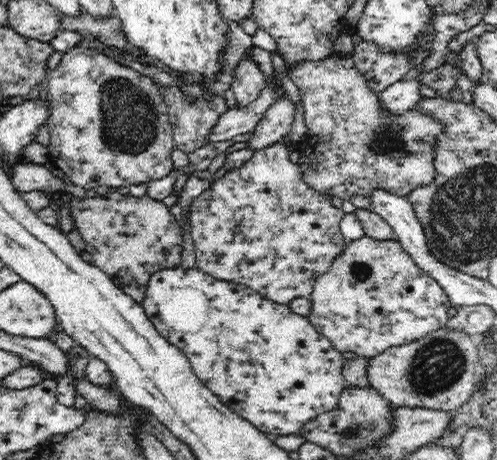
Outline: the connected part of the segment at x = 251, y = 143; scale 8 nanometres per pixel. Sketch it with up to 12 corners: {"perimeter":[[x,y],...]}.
{"perimeter":[[276,99],[252,130],[247,148],[256,152],[292,130],[296,107]]}

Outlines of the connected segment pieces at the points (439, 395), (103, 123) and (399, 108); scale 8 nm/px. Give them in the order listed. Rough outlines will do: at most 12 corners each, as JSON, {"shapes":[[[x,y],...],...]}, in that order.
{"shapes":[[[439,329],[369,359],[395,407],[454,412],[479,375],[476,338]],[[86,44],[48,72],[48,157],[87,192],[172,173],[151,78]],[[400,79],[382,90],[384,110],[403,113],[423,98],[418,80]]]}

